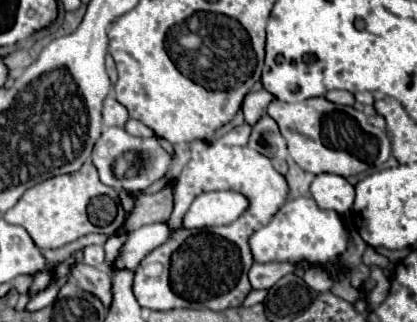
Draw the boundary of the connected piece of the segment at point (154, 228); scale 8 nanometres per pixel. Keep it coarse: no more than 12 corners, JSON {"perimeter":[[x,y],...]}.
{"perimeter":[[167,222],[137,228],[119,248],[109,270],[135,270],[171,238]]}

